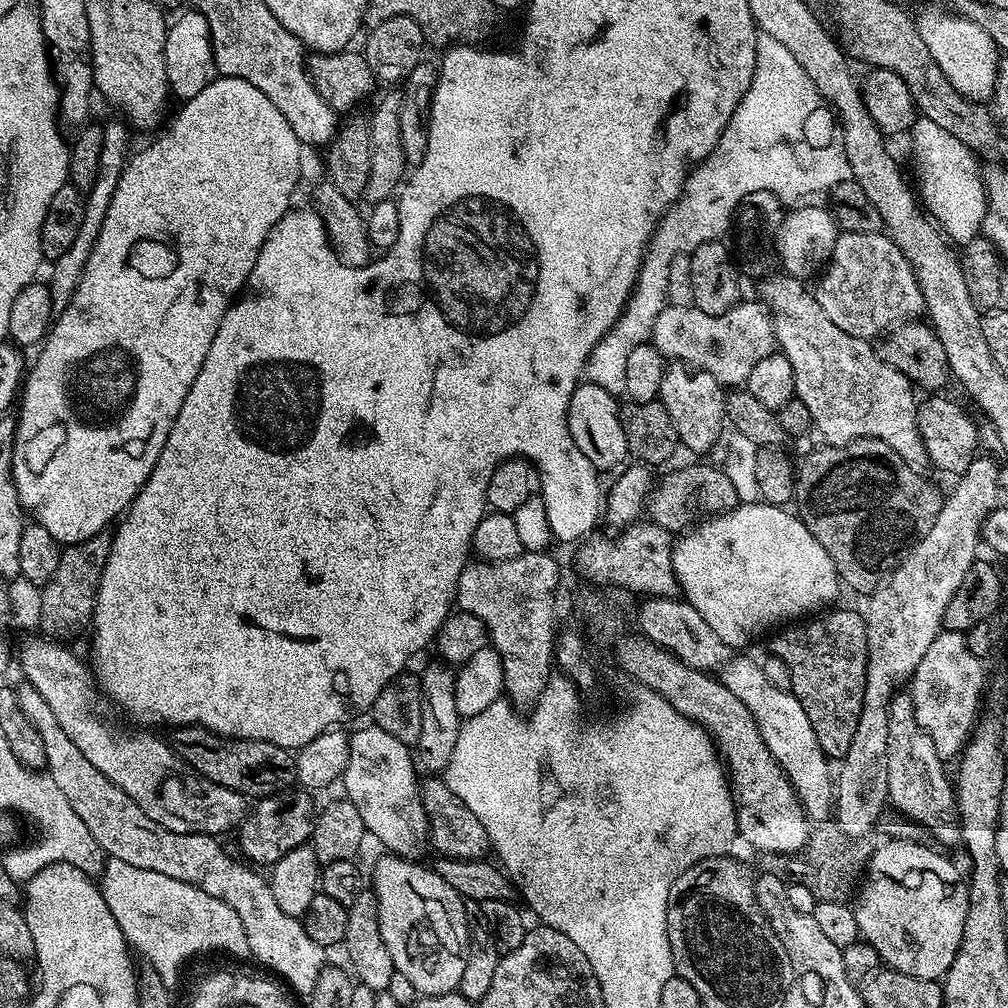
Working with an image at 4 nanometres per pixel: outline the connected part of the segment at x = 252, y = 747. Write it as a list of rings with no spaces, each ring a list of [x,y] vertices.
[[[199,725],[177,727],[170,736],[170,743],[196,772],[202,773],[210,782],[240,792],[245,798],[269,796],[275,792],[291,789],[296,784],[296,761],[289,749],[262,742],[261,740],[234,740],[207,732]]]

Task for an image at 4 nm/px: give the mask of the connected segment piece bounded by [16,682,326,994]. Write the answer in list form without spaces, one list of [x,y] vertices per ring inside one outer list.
[[[27,682],[21,683],[16,688],[16,698],[18,706],[22,706],[22,714],[26,714],[26,718],[30,718],[34,730],[38,730],[38,735],[42,738],[42,747],[46,749],[44,768],[48,776],[54,778],[58,790],[62,790],[62,794],[66,794],[66,802],[70,802],[70,806],[74,806],[74,814],[78,814],[78,818],[82,818],[82,822],[86,824],[86,830],[90,830],[94,842],[98,842],[105,857],[122,858],[131,866],[142,870],[158,871],[160,874],[166,874],[169,878],[189,883],[190,886],[205,891],[211,897],[226,902],[227,906],[230,906],[230,909],[238,914],[239,921],[242,922],[242,930],[246,932],[251,955],[257,956],[272,971],[268,972],[279,977],[293,993],[311,994],[314,990],[314,982],[318,982],[318,974],[326,966],[326,960],[324,960],[326,949],[318,946],[318,942],[314,942],[314,938],[310,938],[310,934],[306,934],[303,923],[297,917],[285,914],[279,909],[278,902],[275,901],[272,893],[271,883],[265,877],[263,880],[256,873],[259,871],[255,867],[241,862],[235,855],[233,855],[234,857],[227,856],[217,837],[194,834],[193,832],[174,834],[174,830],[166,830],[162,826],[158,826],[158,822],[154,822],[154,818],[146,818],[146,814],[142,814],[142,806],[138,806],[138,802],[134,802],[134,798],[130,798],[130,794],[126,794],[118,786],[114,786],[114,782],[110,782],[110,778],[106,778],[106,774],[102,774],[95,766],[91,765],[90,761],[82,754],[82,750],[78,750],[78,746],[74,746],[73,739],[66,734],[66,730],[62,730],[61,723],[54,716],[54,710],[50,710],[46,698],[42,698],[42,694],[38,694],[38,690],[34,690]]]

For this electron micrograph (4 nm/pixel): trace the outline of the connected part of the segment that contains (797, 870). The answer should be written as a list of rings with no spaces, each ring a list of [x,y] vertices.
[[[820,826],[811,833],[808,843],[803,852],[798,852],[775,861],[775,875],[787,878],[789,881],[806,886],[810,890],[817,902],[822,900],[847,901],[853,895],[854,889],[861,883],[868,867],[868,859],[872,857],[873,841],[868,838],[853,838],[844,833],[843,830],[835,826]]]

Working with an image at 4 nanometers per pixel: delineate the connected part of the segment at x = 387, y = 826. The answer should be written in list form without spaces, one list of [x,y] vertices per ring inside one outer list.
[[[373,723],[360,728],[348,737],[350,758],[342,777],[343,795],[362,814],[365,833],[380,844],[385,844],[389,853],[405,858],[420,858],[424,848],[429,847],[428,819],[420,801],[420,784],[416,780],[417,765],[409,745],[386,734]]]

